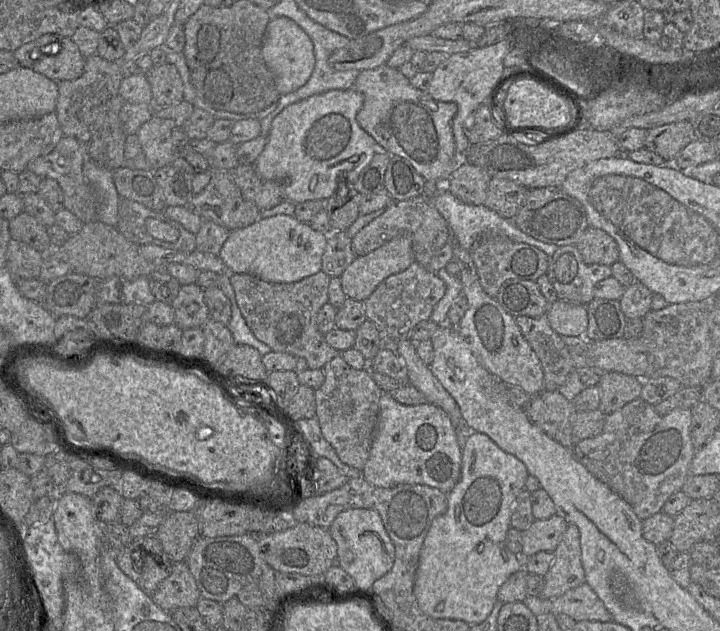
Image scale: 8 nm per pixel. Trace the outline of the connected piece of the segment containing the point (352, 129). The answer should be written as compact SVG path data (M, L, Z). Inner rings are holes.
M350 88L329 90L325 93L313 95L286 106L272 121L271 129L267 136L267 144L255 161L256 174L264 180L281 183L284 193L284 199L292 203L301 203L309 200L325 201L335 194L339 182L345 184L346 187L352 187L356 183L360 173L363 171L363 169L365 169L365 167L368 166L376 153L387 153L386 150L381 147L371 135L364 131L357 122L356 116L358 111L361 109L363 102L363 94L355 88Z

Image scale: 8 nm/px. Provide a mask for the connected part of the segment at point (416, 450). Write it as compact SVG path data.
M383 392L379 401L376 430L362 477L371 485L390 488L401 484L424 484L449 493L461 476L462 443L444 410L431 403L407 406L398 403L389 392Z

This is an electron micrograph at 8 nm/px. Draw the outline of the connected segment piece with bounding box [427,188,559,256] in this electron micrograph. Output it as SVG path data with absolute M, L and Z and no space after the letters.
M442 188L432 197L427 197L430 203L438 210L445 219L450 230L450 242L460 245L466 250L470 250L475 241L484 233L499 233L509 239L529 244L543 251L547 256L551 256L559 246L541 242L530 235L522 232L513 222L513 219L506 219L494 210L485 205L469 205L456 198L449 190Z

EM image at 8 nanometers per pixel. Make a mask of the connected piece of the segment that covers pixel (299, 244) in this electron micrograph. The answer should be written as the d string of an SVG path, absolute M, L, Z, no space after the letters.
M278 214L259 219L247 227L230 231L219 257L230 273L245 273L270 283L297 282L321 270L327 235L328 233L313 230L309 223L300 222L294 216Z

